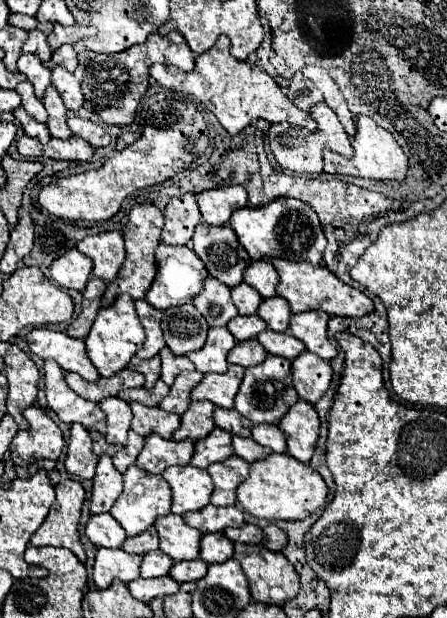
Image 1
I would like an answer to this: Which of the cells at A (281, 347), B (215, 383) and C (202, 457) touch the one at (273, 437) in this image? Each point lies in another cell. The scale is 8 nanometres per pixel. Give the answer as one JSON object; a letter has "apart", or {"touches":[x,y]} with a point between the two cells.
{"A":"apart","B":"apart","C":"apart"}

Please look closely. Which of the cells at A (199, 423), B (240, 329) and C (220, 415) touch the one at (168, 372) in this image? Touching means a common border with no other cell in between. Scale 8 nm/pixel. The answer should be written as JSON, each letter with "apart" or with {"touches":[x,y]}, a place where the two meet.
{"A":"apart","B":"apart","C":"apart"}

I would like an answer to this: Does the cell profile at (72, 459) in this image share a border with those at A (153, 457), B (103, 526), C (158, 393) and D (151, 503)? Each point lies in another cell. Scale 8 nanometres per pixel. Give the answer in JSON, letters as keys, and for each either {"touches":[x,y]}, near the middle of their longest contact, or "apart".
{"A":"apart","B":"apart","C":"apart","D":"apart"}

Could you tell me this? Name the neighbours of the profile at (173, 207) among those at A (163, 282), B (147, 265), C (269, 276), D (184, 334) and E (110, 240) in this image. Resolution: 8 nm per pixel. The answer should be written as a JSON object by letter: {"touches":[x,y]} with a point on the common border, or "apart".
{"A":{"touches":[174,244]},"B":{"touches":[162,227]},"C":"apart","D":"apart","E":"apart"}

